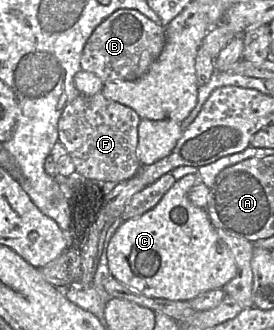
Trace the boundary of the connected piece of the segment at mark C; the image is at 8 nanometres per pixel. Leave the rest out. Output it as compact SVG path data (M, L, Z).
M197 174L184 176L175 182L154 208L140 217L122 222L107 249L111 276L147 297L173 301L190 301L206 291L222 289L236 276L234 257L218 235L209 214L189 200L190 189L199 181Z

